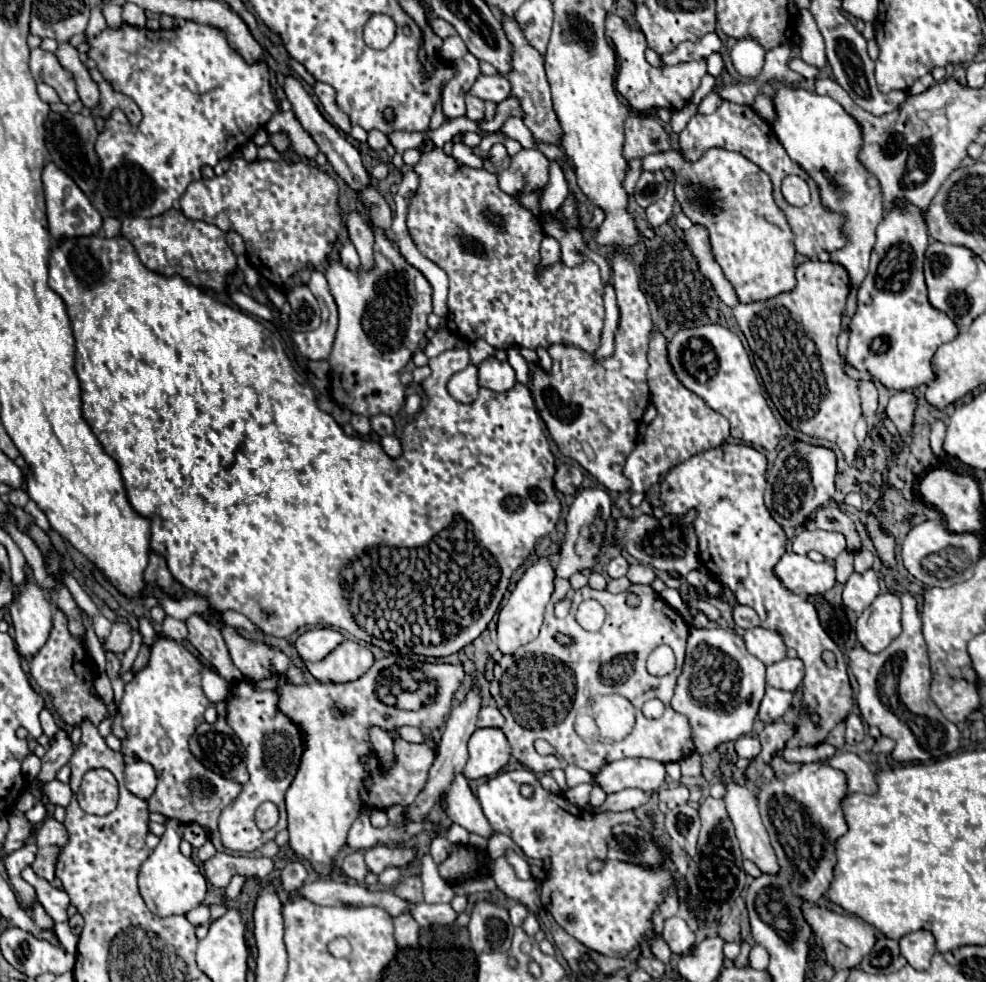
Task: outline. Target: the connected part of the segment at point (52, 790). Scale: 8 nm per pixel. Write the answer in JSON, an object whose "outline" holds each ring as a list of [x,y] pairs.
{"outline":[[[58,779],[50,781],[48,785],[40,785],[40,791],[48,797],[48,801],[52,801],[54,805],[62,805],[62,807],[66,807],[72,797],[70,787],[66,783],[60,783]]]}

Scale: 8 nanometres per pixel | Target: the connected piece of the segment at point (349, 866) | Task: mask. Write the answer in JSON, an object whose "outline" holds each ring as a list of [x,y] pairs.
{"outline":[[[354,851],[352,855],[348,855],[348,857],[342,861],[342,871],[344,871],[350,879],[362,883],[362,881],[364,881],[364,875],[368,873],[368,867],[366,867],[366,863],[364,863],[362,853],[360,853],[360,851]]]}

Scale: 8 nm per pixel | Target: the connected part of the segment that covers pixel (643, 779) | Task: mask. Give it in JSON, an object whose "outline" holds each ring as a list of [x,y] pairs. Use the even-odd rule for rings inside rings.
{"outline":[[[632,757],[608,763],[596,775],[596,783],[606,793],[616,793],[622,789],[642,789],[654,793],[664,785],[664,779],[664,763],[646,757]]]}

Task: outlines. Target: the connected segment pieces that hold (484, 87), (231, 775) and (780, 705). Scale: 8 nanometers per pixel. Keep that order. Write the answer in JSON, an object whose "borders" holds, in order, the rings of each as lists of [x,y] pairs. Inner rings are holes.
{"borders":[[[[480,75],[476,79],[476,83],[472,85],[472,89],[470,89],[470,95],[480,97],[484,101],[500,103],[510,95],[510,85],[502,75],[492,75],[492,77]]],[[[218,717],[212,725],[198,725],[196,733],[190,737],[190,749],[194,757],[214,773],[238,783],[248,781],[246,749],[224,717]]],[[[766,687],[766,695],[760,703],[760,713],[758,719],[768,723],[768,721],[776,721],[780,719],[786,709],[792,705],[792,693],[790,691],[782,691],[782,689],[774,689],[774,687]]]]}

